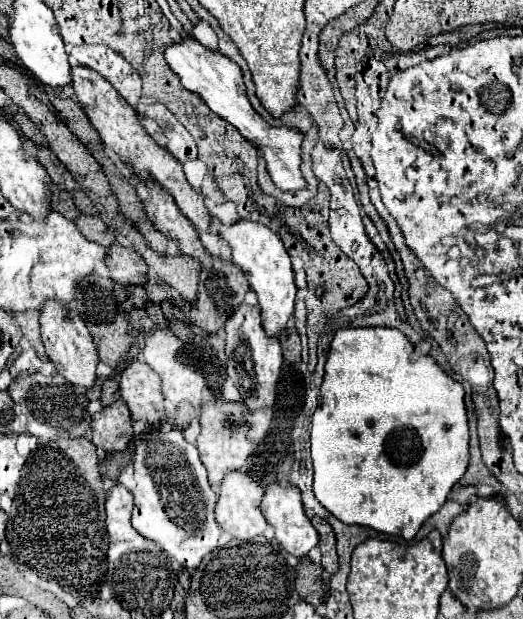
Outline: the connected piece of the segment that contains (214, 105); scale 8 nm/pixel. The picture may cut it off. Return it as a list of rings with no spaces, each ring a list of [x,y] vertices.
[[[182,37],[180,41],[168,45],[164,49],[164,59],[168,67],[180,77],[180,83],[186,91],[198,95],[212,113],[220,119],[234,125],[248,141],[258,145],[264,151],[264,159],[268,163],[268,173],[276,187],[282,191],[298,191],[306,187],[306,181],[300,171],[300,147],[302,147],[302,133],[290,127],[270,127],[250,105],[242,81],[240,67],[230,61],[220,51],[210,51],[200,45],[194,37]]]

